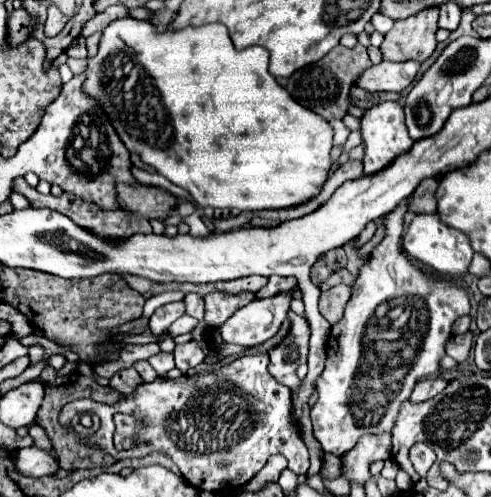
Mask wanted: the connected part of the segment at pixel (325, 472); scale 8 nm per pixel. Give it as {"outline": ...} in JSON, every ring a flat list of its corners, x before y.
{"outline":[[324,452,322,454,322,470,320,470,320,478,322,480,334,480,340,476,340,458,334,454]]}

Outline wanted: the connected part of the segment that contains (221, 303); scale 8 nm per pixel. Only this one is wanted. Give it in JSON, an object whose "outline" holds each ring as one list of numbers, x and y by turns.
{"outline":[[210,292,204,296,206,300,206,312,204,312,204,322,210,328,218,328,240,308,242,304,248,304,252,300,250,292,238,292,238,294,228,294,228,292]]}

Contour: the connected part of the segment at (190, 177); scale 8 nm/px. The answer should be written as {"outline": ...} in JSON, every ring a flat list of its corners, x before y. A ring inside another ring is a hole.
{"outline":[[132,16,128,18,120,18,120,20,114,20,102,34,100,38,100,44,98,44,98,54,92,56,92,58,86,58,86,80,84,80,84,94,94,98,102,108,104,108,105,114,110,119,111,124,115,128,120,140,124,142,124,146,128,148,128,152,134,152,140,156,142,162,154,166,162,176,166,176,170,182,182,186,184,190,190,192,190,196,194,198,194,202,198,204,198,208,206,208,206,206,212,206,212,208,238,208,238,210,268,210,268,208,290,208,290,206,296,206,296,204,302,204,306,202,308,198,312,198,314,194,320,192,322,184,326,182,326,176,328,176,328,170,332,166,330,162,330,150,332,150,332,128,330,124,322,118,322,116,316,116,316,112,308,112,308,108,296,104,296,100,292,100,292,96,288,96,288,92,270,76,268,72,268,52,260,46,252,46,252,48,246,48,246,50,234,50,232,46,232,40,230,40,230,34,228,34,228,28,220,22,212,22,212,24,204,24,204,26,186,26,186,28,172,28,172,24,168,24,164,30,158,30,156,24,150,24,150,20,136,20],[112,52,124,52,132,62,140,64,140,74,138,78,134,78,132,82,132,90,140,96,138,100,144,98,144,102,138,102,138,104,146,104,148,108,144,110,144,128,125,128,122,124,122,116,120,116,120,110,114,108,112,104,112,94,106,92,106,74,102,74,102,66,104,66,104,60,108,56,112,56]]}

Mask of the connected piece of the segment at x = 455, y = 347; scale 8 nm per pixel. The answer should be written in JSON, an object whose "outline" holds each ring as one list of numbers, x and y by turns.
{"outline":[[468,330,466,334,452,336,452,340,448,340,446,354,448,354,448,356,452,356,454,360,458,360,458,362,466,362,466,360,468,360,468,356,470,356,472,344,474,344,474,334,472,334,470,330]]}

